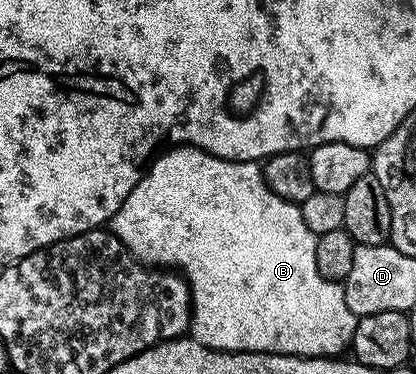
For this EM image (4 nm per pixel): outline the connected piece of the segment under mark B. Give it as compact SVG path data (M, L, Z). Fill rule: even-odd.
M170 146L161 154L153 157L152 163L143 171L140 182L124 198L120 210L108 221L109 231L113 232L119 242L129 252L147 266L155 266L162 270L177 270L185 276L190 287L190 330L189 335L204 346L214 348L218 352L275 352L277 356L324 356L338 358L342 352L351 347L356 334L358 317L348 310L346 289L337 280L324 278L316 266L316 242L318 237L308 230L304 223L304 214L299 205L280 198L268 186L262 173L262 164L252 160L225 160L219 156L208 154L202 148L189 146Z

